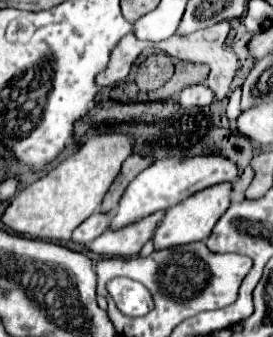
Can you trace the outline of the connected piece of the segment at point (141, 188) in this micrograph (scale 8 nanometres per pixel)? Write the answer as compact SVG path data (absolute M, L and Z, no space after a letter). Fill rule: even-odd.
M198 156L198 158L162 158L142 170L124 190L118 210L110 222L110 230L122 230L140 218L146 218L158 210L170 208L170 198L182 198L186 182L232 182L238 176L238 168L232 160L222 156Z

